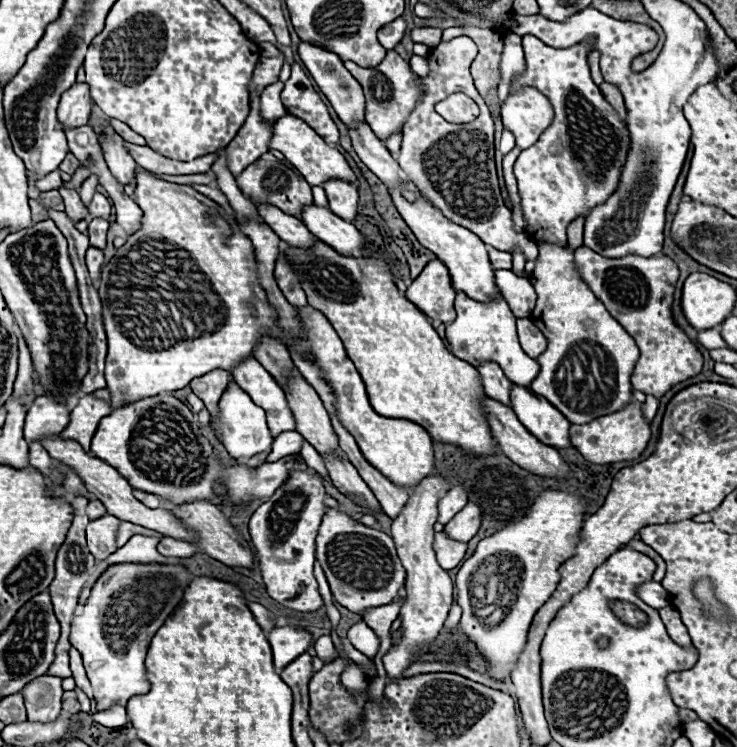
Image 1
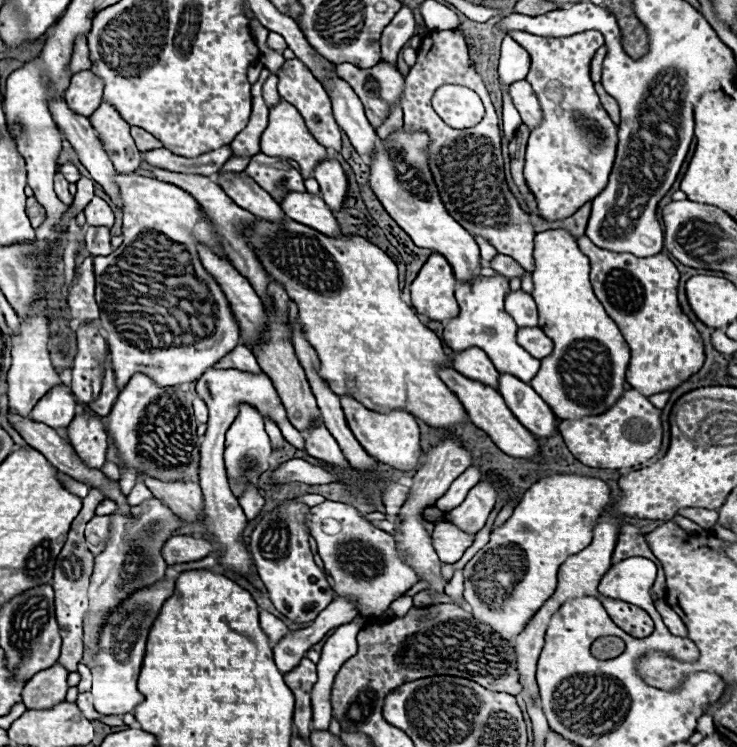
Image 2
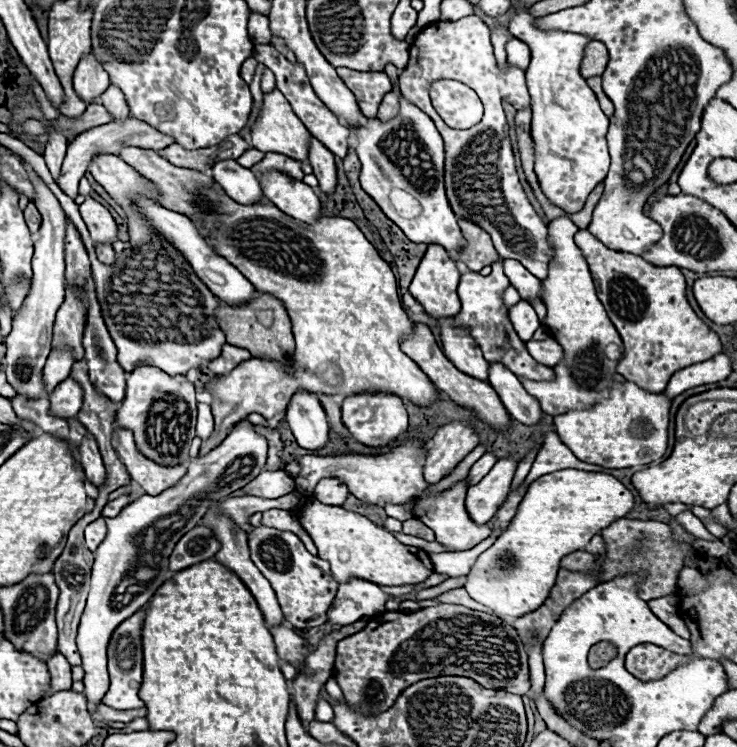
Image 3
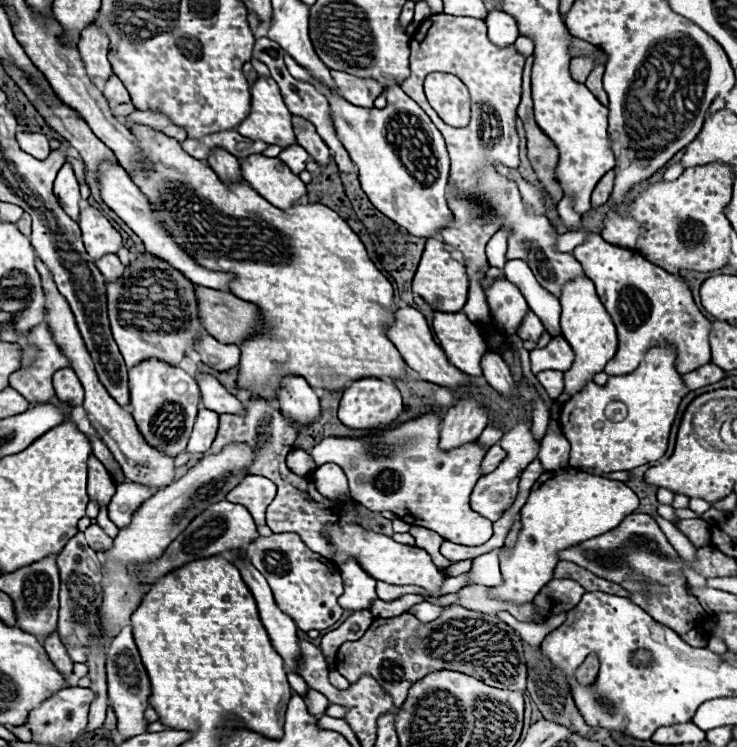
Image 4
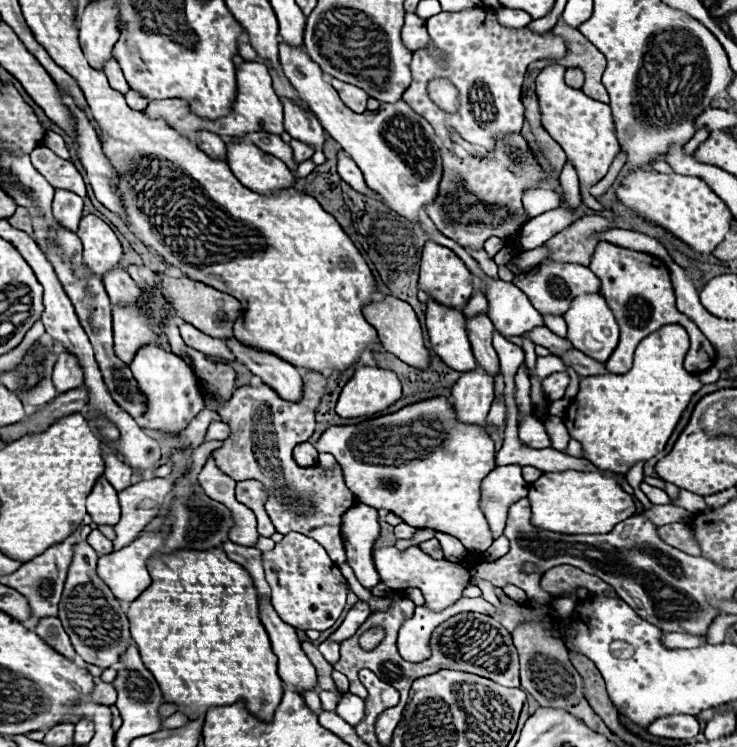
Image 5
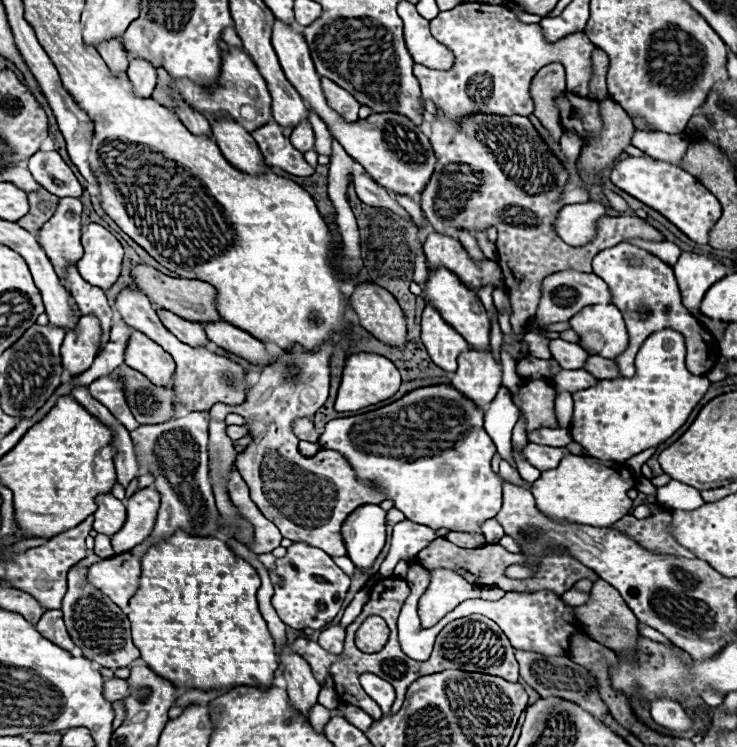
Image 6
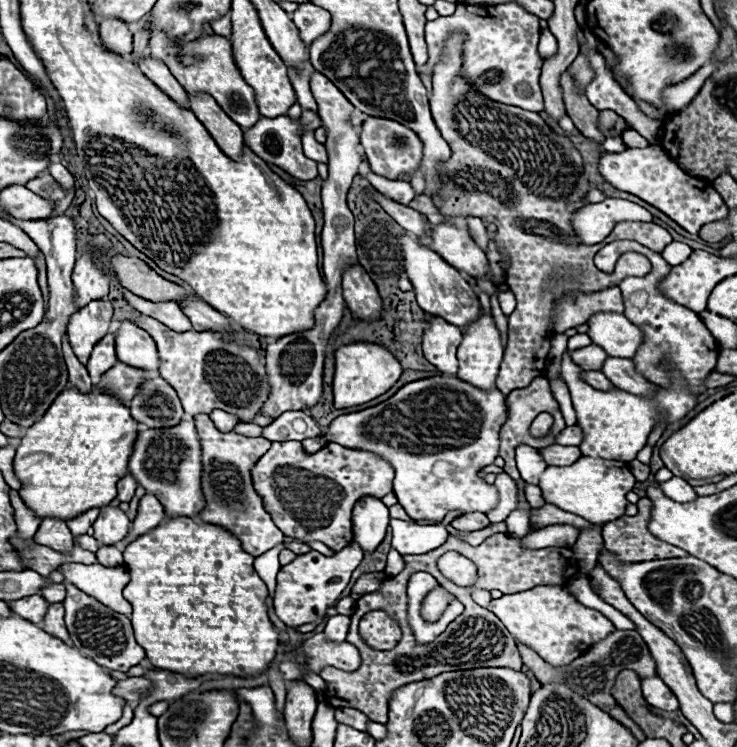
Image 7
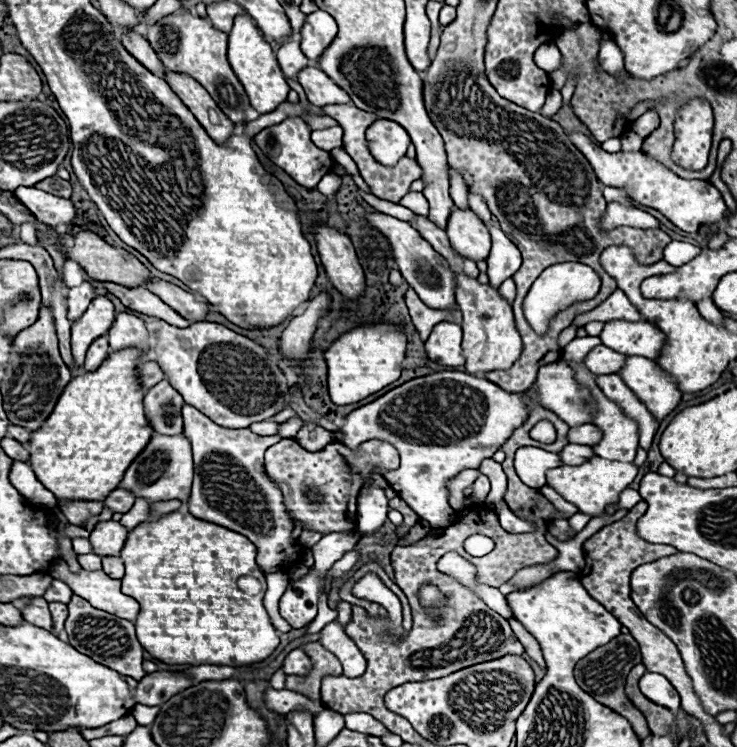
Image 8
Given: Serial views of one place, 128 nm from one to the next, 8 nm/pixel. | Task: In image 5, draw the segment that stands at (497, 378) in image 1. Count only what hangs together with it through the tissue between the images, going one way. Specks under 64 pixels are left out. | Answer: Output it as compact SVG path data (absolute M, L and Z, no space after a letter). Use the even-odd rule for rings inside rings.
M428 296L426 302L426 332L436 356L452 370L466 372L476 368L476 360L466 336L464 318L458 310L442 306Z

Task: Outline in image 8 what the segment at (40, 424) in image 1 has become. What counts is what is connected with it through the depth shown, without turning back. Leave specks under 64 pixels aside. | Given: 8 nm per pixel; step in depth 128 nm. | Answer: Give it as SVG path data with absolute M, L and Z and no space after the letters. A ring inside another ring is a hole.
M96 296L80 320L72 326L72 356L74 364L80 368L84 364L84 354L92 340L104 336L114 322L114 306L106 296Z

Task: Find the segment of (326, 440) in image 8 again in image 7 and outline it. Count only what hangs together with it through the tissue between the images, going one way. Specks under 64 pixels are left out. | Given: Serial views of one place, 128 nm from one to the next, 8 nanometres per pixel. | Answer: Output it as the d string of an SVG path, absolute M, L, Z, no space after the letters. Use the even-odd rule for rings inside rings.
M314 436L314 438L304 438L302 440L302 446L304 446L304 450L306 452L310 452L310 454L314 454L314 452L318 452L320 448L324 448L328 442L324 440L324 436Z

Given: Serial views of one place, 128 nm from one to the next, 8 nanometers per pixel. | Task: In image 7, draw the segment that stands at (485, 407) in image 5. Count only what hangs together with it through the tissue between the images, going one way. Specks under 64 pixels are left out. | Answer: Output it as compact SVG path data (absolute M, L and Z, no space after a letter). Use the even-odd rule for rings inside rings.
M480 310L480 316L476 322L464 326L464 340L458 348L458 360L460 360L460 370L458 370L458 378L464 382L470 382L482 390L492 390L496 384L496 376L498 376L498 368L504 356L504 346L502 346L502 336L500 330L496 328L494 316L488 314L486 310Z

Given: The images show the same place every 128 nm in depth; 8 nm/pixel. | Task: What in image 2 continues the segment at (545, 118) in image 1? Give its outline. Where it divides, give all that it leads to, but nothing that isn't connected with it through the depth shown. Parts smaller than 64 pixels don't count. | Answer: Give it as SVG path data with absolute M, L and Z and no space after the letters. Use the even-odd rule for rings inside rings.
M524 79L514 82L512 86L512 100L516 110L520 112L522 116L522 122L532 130L540 124L540 118L542 118L542 112L540 112L540 102L536 98L536 94L530 84Z

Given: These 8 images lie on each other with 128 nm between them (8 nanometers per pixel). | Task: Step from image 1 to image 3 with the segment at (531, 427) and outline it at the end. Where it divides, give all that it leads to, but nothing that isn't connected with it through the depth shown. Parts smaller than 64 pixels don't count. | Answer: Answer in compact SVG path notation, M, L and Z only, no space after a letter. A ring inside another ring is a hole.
M490 364L488 382L498 392L502 404L514 420L522 424L536 424L542 418L542 410L536 398L524 390L516 374L512 374L504 364Z

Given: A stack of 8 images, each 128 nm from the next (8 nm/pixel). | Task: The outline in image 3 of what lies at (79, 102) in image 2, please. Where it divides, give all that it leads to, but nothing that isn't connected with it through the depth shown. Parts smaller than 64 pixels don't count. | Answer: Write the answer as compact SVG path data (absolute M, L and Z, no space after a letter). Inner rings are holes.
M92 52L84 54L74 72L76 94L88 104L94 98L98 98L108 86L110 86L110 78L108 78L108 72L104 72L104 66L100 64L100 60L96 60Z

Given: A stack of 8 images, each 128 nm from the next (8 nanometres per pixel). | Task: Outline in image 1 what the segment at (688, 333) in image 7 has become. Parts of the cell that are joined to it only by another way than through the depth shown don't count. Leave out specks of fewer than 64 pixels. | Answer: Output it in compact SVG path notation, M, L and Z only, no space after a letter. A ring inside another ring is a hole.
M580 246L574 252L574 256L584 282L640 348L640 358L630 376L634 390L660 398L672 386L696 376L702 370L700 350L674 322L672 300L674 284L680 272L678 266L668 256L656 254L650 258L642 256L604 258L586 246Z

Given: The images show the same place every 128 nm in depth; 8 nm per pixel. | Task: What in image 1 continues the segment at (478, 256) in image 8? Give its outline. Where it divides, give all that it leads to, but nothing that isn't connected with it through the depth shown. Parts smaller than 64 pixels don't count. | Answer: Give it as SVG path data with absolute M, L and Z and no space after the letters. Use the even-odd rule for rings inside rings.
M430 260L426 264L420 276L408 286L406 298L432 320L442 320L444 324L448 324L456 318L456 292L452 288L448 268L444 268L440 260Z

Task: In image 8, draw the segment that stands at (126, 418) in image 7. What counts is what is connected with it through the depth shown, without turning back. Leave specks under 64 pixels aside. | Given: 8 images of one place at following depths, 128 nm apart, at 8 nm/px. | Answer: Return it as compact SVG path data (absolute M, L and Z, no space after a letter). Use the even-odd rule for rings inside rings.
M126 348L120 352L110 352L104 364L96 372L76 376L64 388L52 416L46 420L42 430L32 432L30 446L30 466L36 478L56 494L60 500L104 500L112 490L118 488L126 468L144 450L154 434L150 420L144 414L144 390L136 378L138 366L144 360L144 352L138 348Z

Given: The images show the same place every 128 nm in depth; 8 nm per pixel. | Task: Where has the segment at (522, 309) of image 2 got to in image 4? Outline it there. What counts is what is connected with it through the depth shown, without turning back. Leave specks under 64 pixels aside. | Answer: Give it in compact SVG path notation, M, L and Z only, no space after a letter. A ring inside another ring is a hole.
M530 312L530 314L522 320L522 324L520 324L517 332L517 335L523 341L537 341L542 334L544 334L544 326L542 326L542 322L538 320L538 316L536 316L534 312Z

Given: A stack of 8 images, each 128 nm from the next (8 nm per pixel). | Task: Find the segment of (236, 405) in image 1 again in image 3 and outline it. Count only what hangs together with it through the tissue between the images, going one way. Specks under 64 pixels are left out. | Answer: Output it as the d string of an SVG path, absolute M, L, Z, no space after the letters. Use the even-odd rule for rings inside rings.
M242 420L220 446L208 452L208 456L196 456L190 460L186 476L172 488L166 488L158 496L144 494L128 504L120 516L106 518L108 536L96 550L90 594L78 628L78 650L86 672L84 692L88 696L90 714L96 712L96 706L102 704L104 692L108 690L106 646L112 632L120 622L132 616L132 612L140 610L152 598L154 590L172 576L168 570L168 556L176 546L176 540L194 528L212 504L244 488L254 476L258 476L266 466L266 452L266 440L252 430L248 420Z

